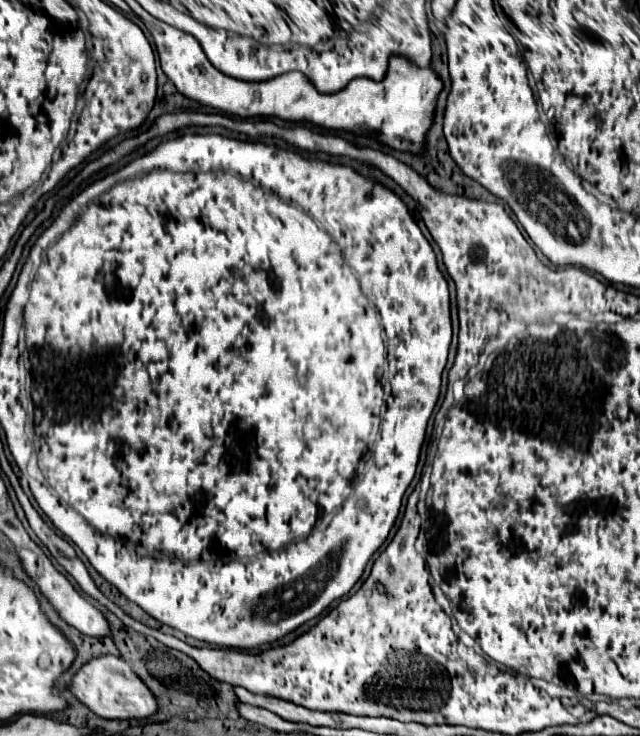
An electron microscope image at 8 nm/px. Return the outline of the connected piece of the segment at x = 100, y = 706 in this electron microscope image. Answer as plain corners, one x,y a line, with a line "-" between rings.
115,655
97,657
73,677
69,691
79,697
95,715
103,719
147,719
159,711
157,699
149,693
149,687
129,669
125,661

